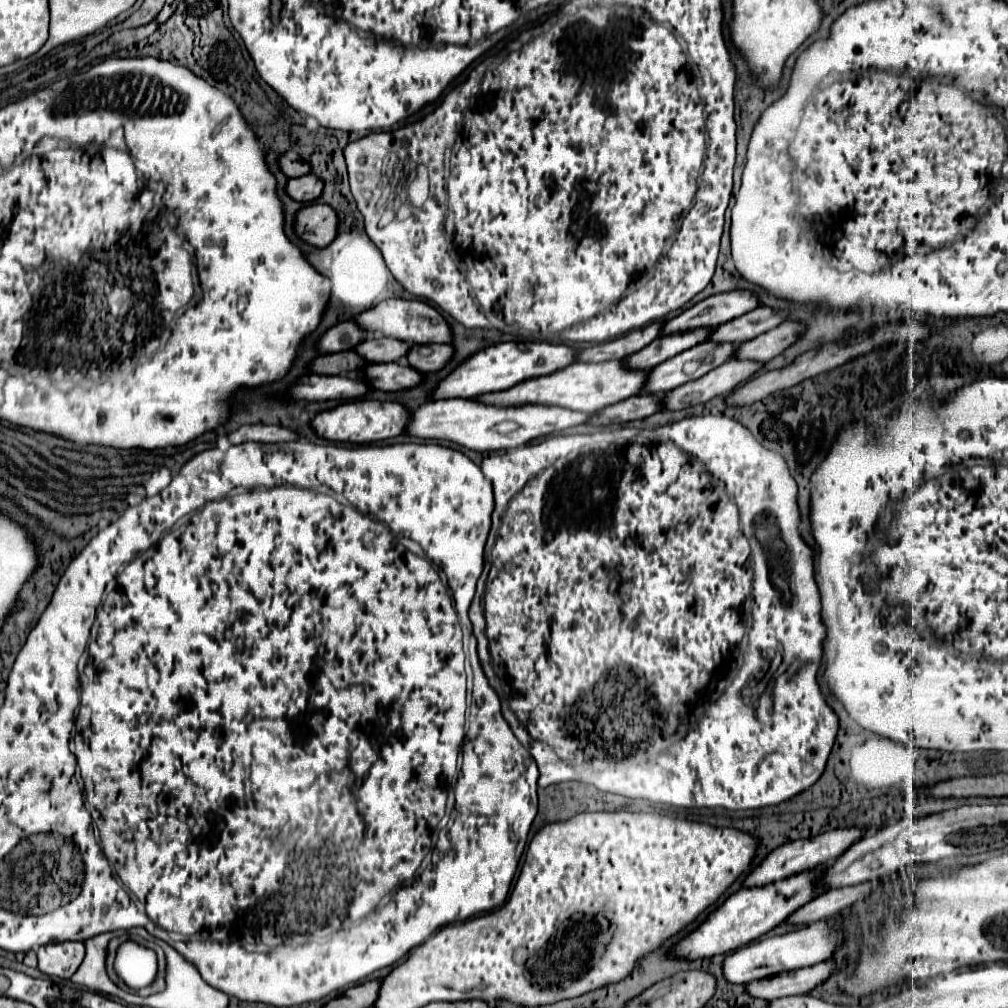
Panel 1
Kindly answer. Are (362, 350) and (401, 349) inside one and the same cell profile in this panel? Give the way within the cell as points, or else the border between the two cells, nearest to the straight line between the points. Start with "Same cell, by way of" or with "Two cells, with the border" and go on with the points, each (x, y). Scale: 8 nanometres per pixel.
Same cell, by way of (382, 352)

